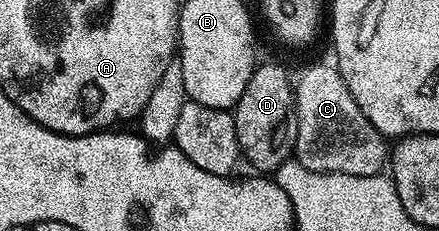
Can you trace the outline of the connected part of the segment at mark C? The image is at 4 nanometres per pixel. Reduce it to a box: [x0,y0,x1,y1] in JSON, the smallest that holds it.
[295,62,390,176]

